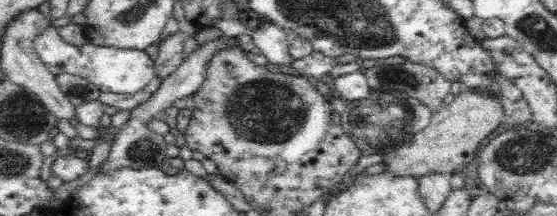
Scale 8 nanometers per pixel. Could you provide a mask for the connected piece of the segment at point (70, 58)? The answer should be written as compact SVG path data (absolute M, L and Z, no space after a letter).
M49 26L39 34L34 41L34 48L39 59L47 70L55 76L66 72L85 78L85 80L99 87L100 92L114 92L117 94L135 94L139 92L156 74L155 64L143 50L126 50L111 46L72 46L64 42L58 28Z

